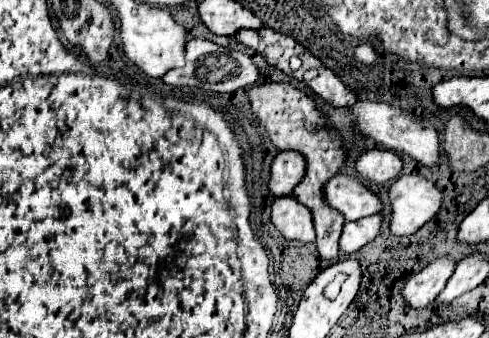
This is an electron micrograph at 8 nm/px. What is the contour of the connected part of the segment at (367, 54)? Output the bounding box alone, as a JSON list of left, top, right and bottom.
[355,43,377,65]

